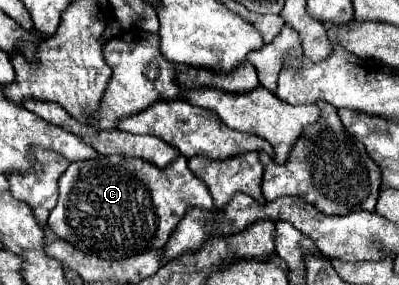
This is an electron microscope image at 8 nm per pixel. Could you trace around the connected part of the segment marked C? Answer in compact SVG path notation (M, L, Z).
M99 156L99 160L87 160L83 164L69 164L59 178L59 200L51 210L47 226L63 240L79 248L81 252L95 254L105 260L123 260L143 254L147 250L161 250L177 224L191 208L203 208L215 212L211 192L205 182L199 180L189 168L187 158L179 156L169 168L161 170L139 158L125 156Z

